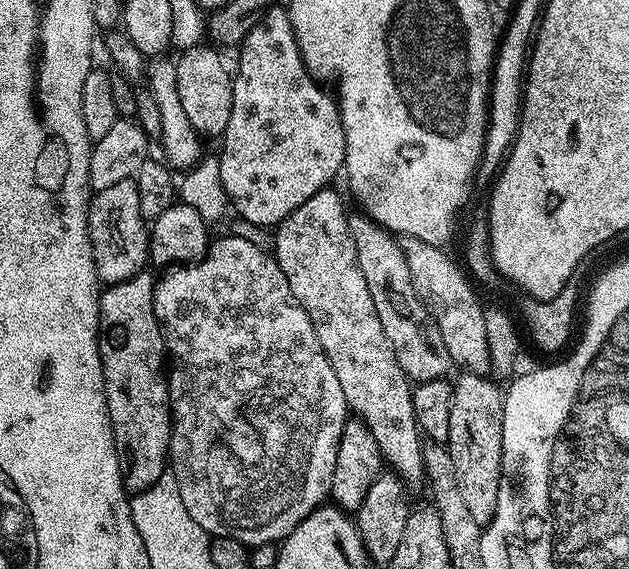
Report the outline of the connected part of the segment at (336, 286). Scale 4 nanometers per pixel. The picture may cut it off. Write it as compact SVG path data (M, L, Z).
M334 189L317 191L312 197L308 197L308 201L304 201L304 205L300 205L290 216L277 224L277 231L272 254L278 260L284 277L288 277L288 285L296 301L308 313L312 329L316 329L316 337L336 373L336 381L340 381L340 389L344 389L347 408L357 418L363 419L368 429L372 429L372 437L376 437L380 453L389 470L399 475L407 488L423 486L424 443L423 440L418 440L420 430L412 405L412 383L406 378L404 369L400 369L392 345L388 345L388 337L384 337L384 329L380 329L380 317L376 313L376 305L372 305L372 293L368 293L364 273L360 273L358 250L348 229L348 210L346 211L345 205L342 204L341 197Z

